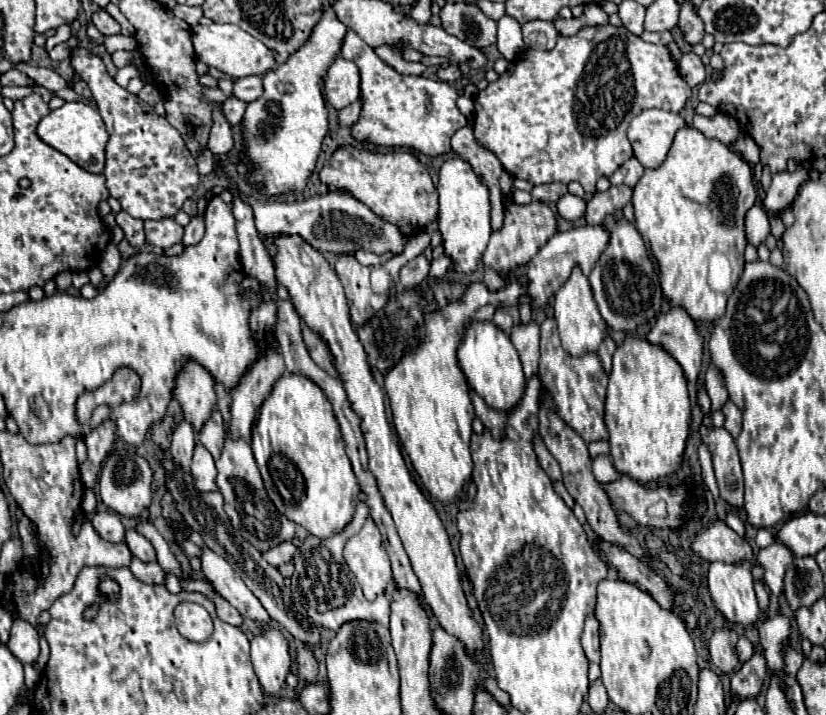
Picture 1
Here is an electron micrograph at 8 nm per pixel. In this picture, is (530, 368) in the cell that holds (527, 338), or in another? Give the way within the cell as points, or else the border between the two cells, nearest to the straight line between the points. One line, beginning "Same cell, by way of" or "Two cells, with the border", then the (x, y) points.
Same cell, by way of (530, 352)

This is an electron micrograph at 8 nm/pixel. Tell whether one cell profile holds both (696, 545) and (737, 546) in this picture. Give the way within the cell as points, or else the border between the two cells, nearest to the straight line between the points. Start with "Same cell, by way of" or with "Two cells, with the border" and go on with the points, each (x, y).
Same cell, by way of (715, 545), (727, 551)

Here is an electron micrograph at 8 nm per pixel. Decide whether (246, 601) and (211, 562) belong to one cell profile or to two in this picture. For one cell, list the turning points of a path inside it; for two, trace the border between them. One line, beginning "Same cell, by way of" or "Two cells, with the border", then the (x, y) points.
Same cell, by way of (229, 580)

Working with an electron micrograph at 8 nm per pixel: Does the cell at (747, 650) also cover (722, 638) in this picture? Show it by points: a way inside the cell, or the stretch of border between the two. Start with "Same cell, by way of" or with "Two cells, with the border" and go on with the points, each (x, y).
Two cells, with the border (740, 664), (739, 658), (735, 653), (735, 645), (737, 644), (738, 638), (741, 635)

